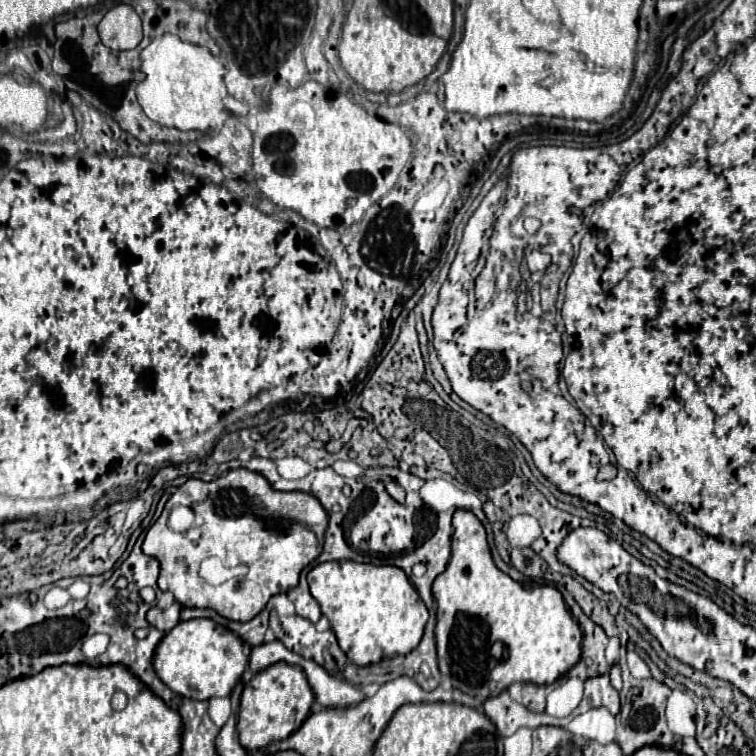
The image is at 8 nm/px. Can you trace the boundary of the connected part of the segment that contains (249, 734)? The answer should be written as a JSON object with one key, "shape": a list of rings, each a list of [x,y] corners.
{"shape":[[[276,663],[268,669],[256,673],[250,683],[246,683],[240,713],[238,713],[238,735],[246,751],[258,751],[268,747],[272,741],[282,741],[290,737],[310,715],[314,705],[314,693],[308,685],[308,679],[300,667]]]}

